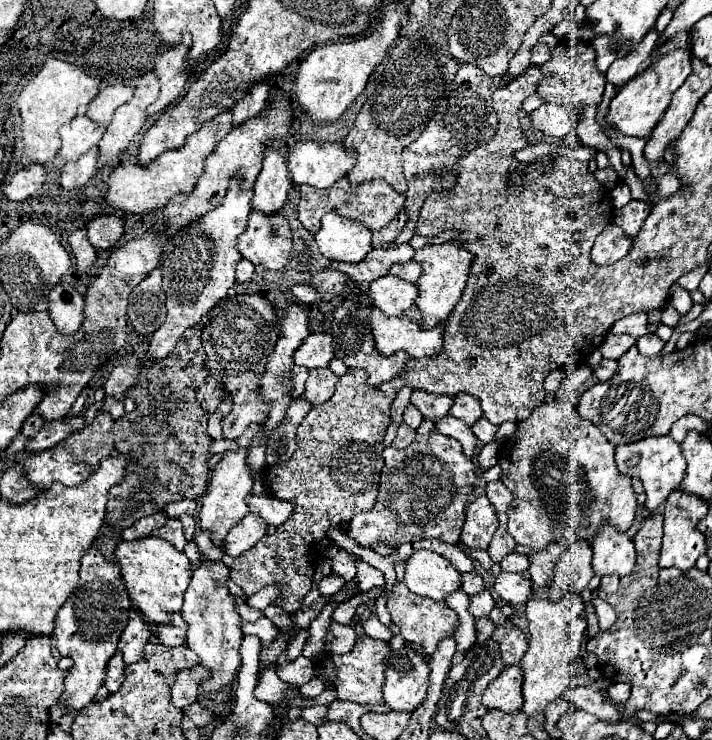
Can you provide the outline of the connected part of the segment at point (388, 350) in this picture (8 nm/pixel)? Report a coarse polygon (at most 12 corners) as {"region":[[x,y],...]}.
{"region":[[416,305],[386,317],[372,309],[376,349],[386,357],[442,353],[446,321],[422,327]]}

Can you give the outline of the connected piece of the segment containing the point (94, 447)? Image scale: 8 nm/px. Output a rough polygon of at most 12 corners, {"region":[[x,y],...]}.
{"region":[[114,419],[90,427],[42,453],[20,453],[32,485],[86,481],[114,451]]}

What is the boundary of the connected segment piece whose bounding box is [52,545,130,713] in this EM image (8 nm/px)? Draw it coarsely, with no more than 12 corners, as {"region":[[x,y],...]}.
{"region":[[82,557],[56,615],[68,713],[102,687],[128,623],[118,563]]}

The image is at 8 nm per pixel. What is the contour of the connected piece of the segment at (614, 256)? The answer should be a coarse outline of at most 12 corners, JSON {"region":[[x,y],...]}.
{"region":[[606,225],[594,241],[592,263],[616,263],[630,251],[618,225]]}

